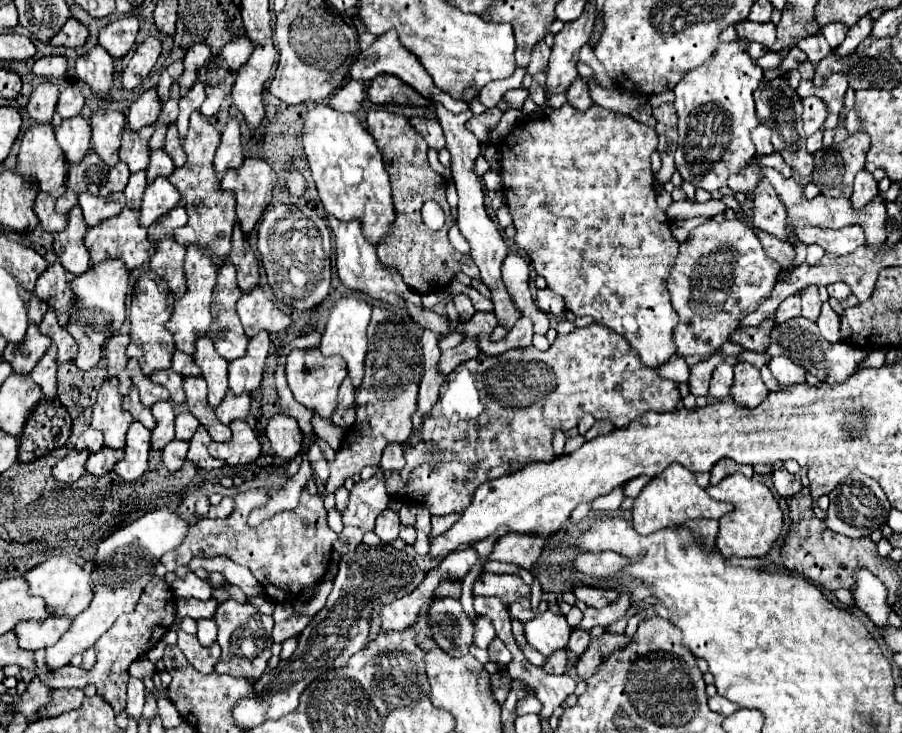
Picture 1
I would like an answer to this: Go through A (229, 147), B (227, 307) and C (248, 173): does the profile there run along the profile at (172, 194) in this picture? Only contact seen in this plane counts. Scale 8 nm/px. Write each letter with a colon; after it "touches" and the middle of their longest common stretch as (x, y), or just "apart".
A: apart
B: apart
C: apart

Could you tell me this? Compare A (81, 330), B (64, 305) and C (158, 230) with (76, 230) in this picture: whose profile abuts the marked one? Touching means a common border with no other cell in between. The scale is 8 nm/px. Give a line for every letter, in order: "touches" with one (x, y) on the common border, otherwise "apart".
A: touches (85, 271)
B: touches (62, 265)
C: apart

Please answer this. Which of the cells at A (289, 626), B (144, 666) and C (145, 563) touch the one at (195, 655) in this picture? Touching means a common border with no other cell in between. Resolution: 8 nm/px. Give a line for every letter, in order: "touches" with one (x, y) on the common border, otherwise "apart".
A: apart
B: apart
C: apart

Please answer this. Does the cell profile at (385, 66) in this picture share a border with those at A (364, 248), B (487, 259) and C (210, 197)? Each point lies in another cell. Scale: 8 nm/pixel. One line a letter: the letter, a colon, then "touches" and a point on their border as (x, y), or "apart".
A: apart
B: touches (449, 109)
C: apart

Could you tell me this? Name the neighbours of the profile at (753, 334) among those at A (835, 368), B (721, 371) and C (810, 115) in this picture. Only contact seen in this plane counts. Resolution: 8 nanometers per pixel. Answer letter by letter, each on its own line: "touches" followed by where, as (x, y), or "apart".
A: touches (768, 337)
B: apart
C: apart

